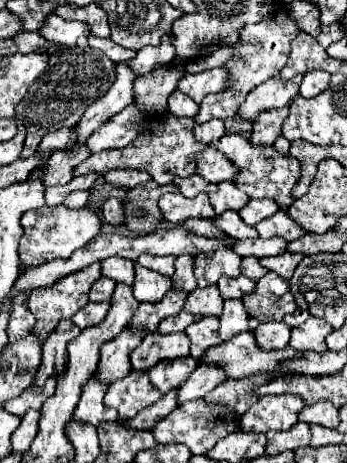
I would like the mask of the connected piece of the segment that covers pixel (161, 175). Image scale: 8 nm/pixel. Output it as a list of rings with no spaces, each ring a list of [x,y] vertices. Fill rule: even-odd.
[[[164,113],[156,119],[156,135],[138,135],[128,147],[124,149],[108,149],[108,151],[100,151],[90,155],[90,159],[86,159],[84,163],[80,163],[74,171],[74,175],[86,175],[86,173],[106,173],[110,169],[140,169],[140,171],[148,171],[150,177],[158,183],[158,185],[166,185],[172,183],[176,177],[188,177],[194,175],[194,155],[198,151],[204,151],[206,145],[194,139],[192,133],[194,127],[194,119],[192,117],[178,117],[172,113]]]

